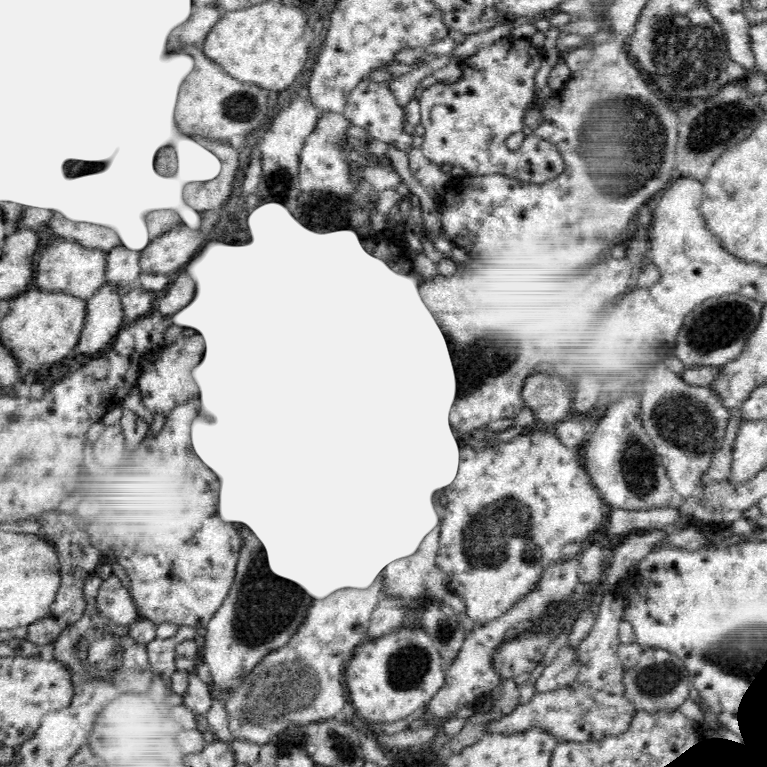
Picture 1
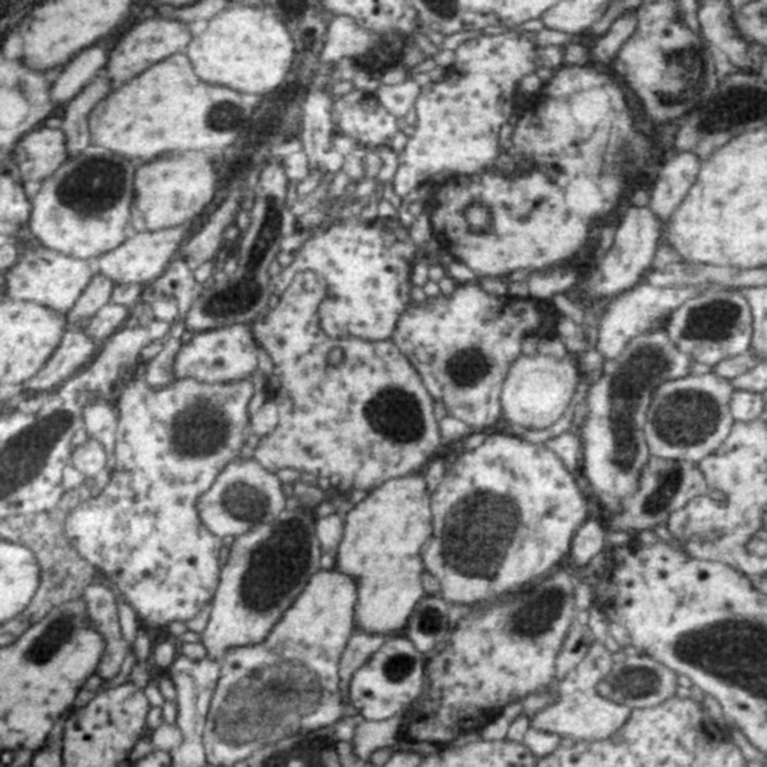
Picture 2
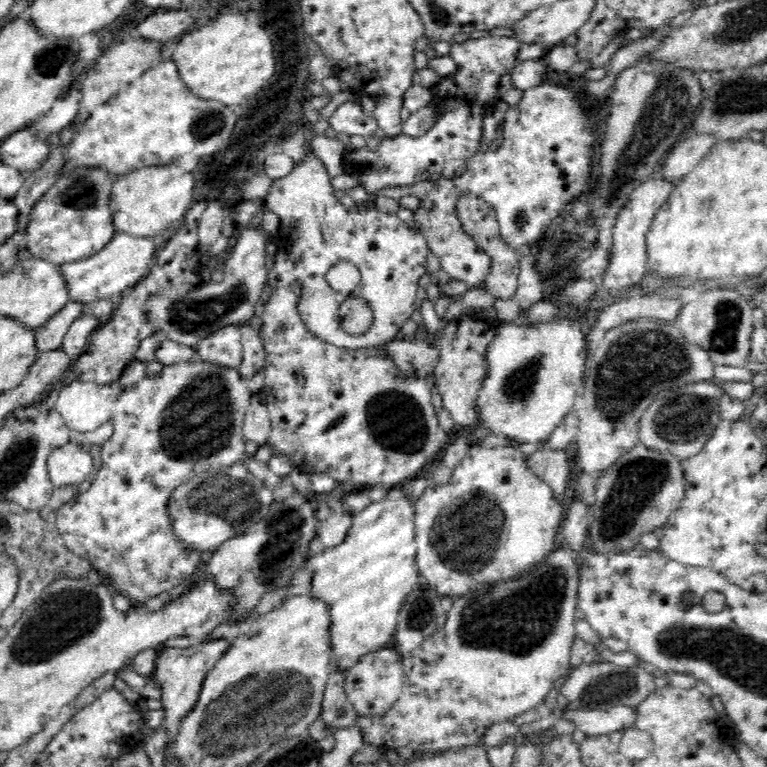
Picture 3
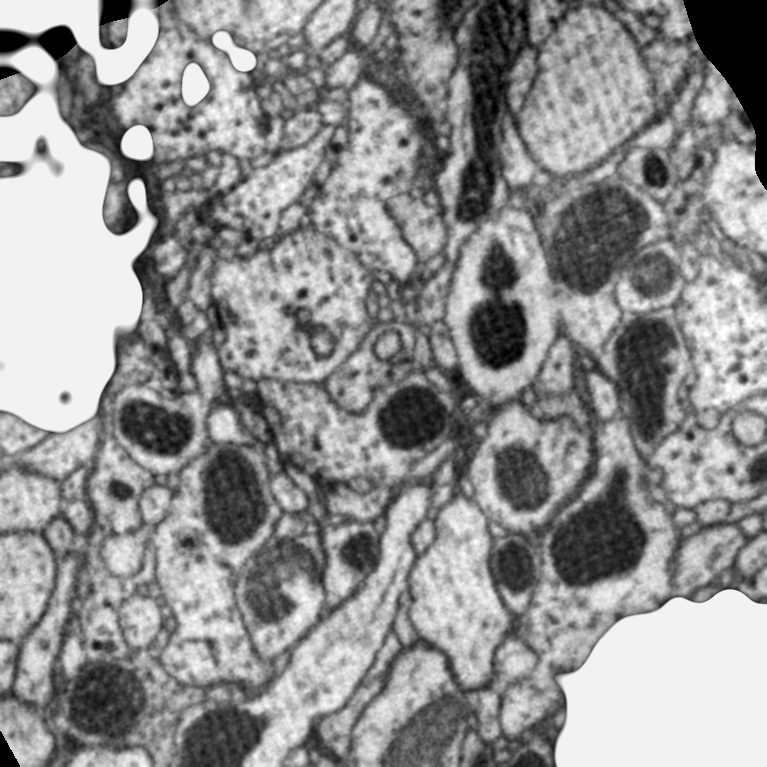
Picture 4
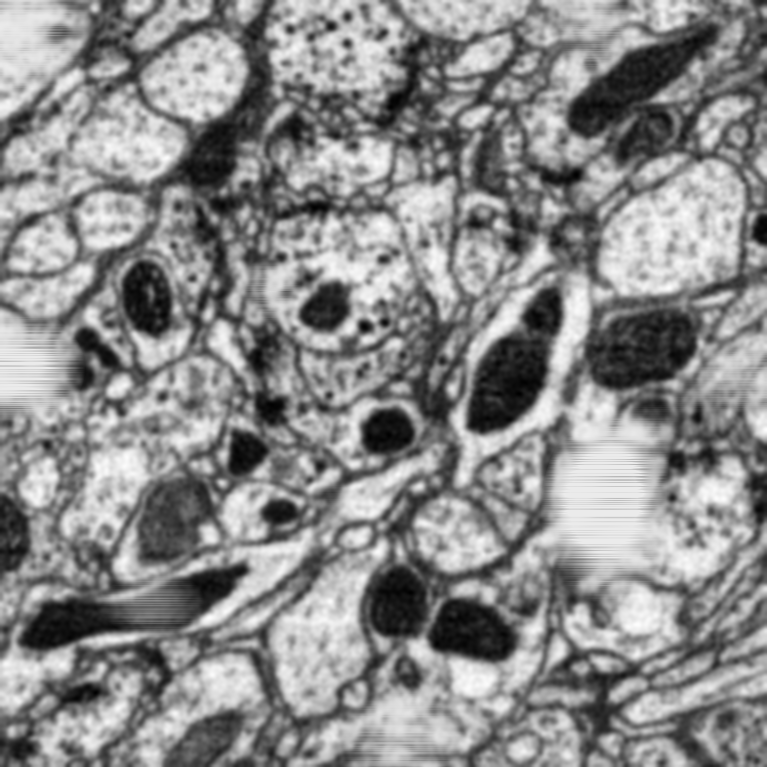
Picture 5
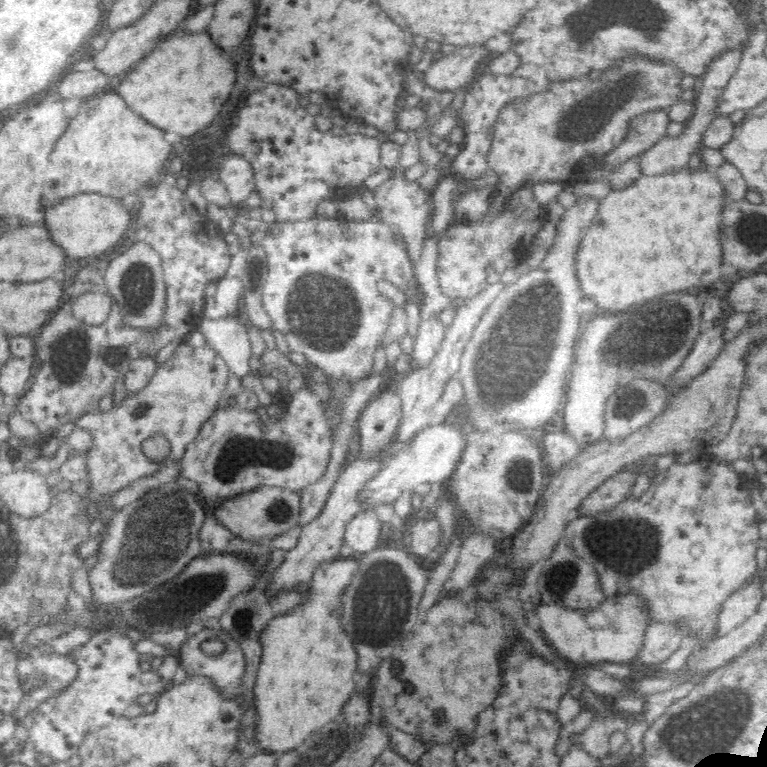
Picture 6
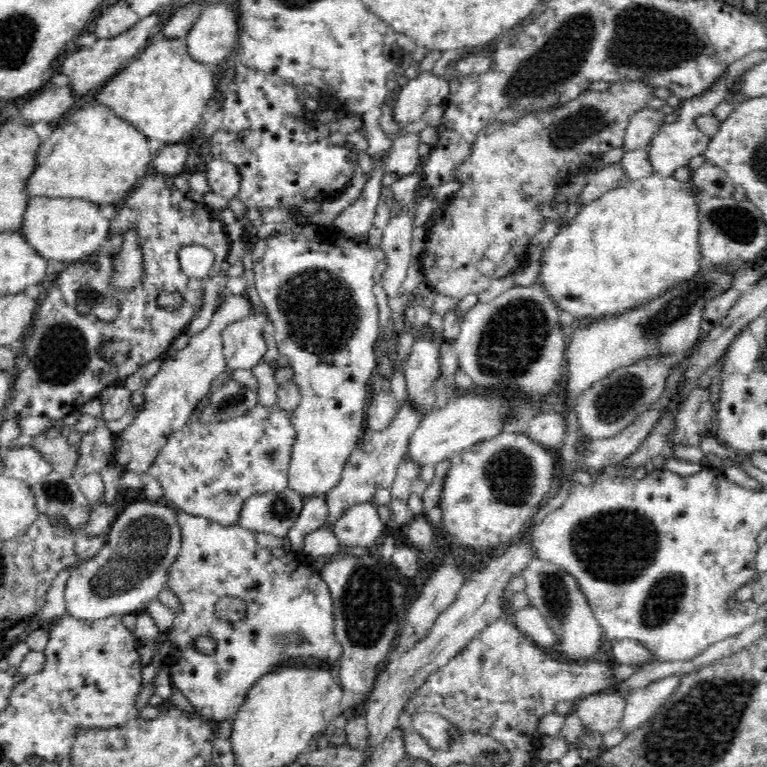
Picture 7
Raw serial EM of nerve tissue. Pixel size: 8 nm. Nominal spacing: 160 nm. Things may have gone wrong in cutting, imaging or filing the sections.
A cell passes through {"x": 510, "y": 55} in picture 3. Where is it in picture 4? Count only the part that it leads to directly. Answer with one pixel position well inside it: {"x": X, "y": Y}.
{"x": 254, "y": 207}

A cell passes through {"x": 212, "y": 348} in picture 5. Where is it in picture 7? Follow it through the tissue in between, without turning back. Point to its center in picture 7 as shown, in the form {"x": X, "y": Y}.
{"x": 245, "y": 345}

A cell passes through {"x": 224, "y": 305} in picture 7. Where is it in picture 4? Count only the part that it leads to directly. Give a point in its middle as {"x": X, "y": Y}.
{"x": 225, "y": 512}

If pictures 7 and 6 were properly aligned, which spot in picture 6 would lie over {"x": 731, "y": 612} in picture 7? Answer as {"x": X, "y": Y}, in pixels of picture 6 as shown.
{"x": 731, "y": 612}

